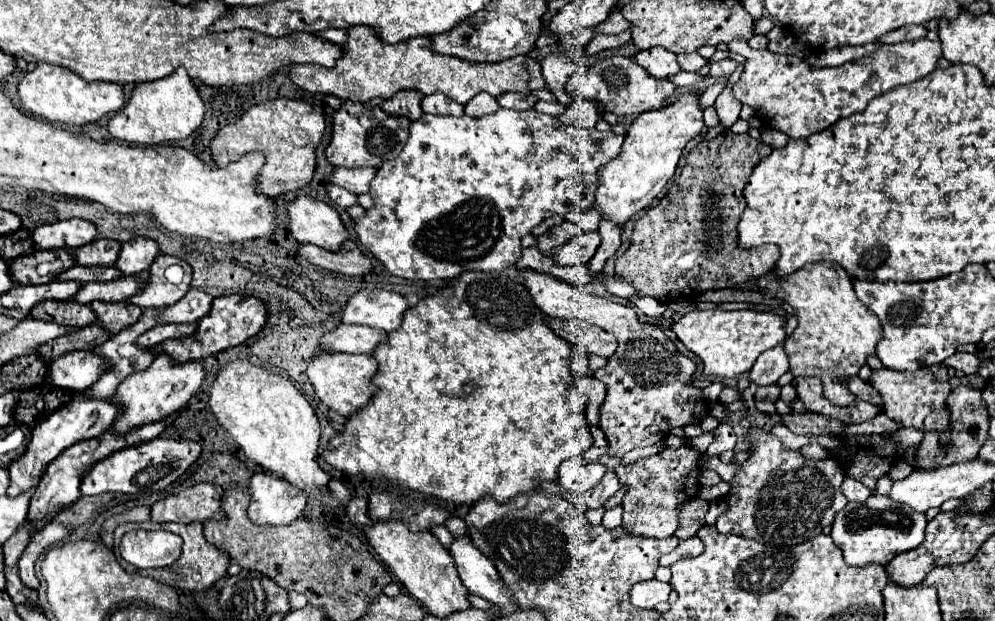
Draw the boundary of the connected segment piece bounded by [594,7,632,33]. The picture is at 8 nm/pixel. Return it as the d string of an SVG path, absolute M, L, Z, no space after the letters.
M612 9L608 19L602 21L600 25L594 27L594 33L622 33L622 31L632 31L630 27L632 23L628 23L622 15L620 15L620 9Z

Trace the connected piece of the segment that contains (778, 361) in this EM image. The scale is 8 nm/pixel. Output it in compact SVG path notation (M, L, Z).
M778 345L760 355L760 359L754 363L750 371L750 381L754 381L756 385L774 385L786 371L788 357L784 353L784 347Z

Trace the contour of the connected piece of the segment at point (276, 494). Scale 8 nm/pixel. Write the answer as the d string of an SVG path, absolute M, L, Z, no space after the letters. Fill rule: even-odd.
M254 473L248 489L248 517L256 525L288 525L296 521L306 507L306 495L294 493L292 487L274 473Z

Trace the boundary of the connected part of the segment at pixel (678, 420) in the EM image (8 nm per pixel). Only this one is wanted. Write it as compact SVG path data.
M516 269L516 273L544 315L560 319L582 319L590 325L598 325L618 339L616 353L608 359L606 367L594 373L594 377L608 387L608 395L600 407L598 425L606 433L610 455L622 457L636 447L654 445L662 441L670 429L698 423L704 417L708 403L702 397L702 391L690 385L690 377L696 371L696 365L692 359L678 353L674 343L660 327L640 323L632 307L604 297L594 297L582 287L554 279L548 273L522 269Z

